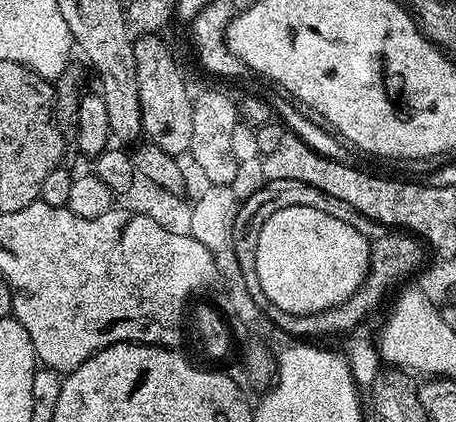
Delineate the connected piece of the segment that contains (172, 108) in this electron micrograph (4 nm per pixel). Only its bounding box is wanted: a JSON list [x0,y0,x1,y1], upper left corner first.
[134,36,193,156]

